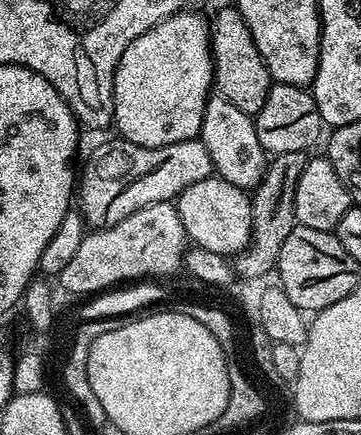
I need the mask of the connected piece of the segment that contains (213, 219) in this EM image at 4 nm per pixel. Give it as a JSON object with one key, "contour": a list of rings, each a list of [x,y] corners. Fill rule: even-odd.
{"contour":[[[218,175],[193,182],[177,198],[177,207],[192,245],[231,258],[251,243],[251,196],[244,189],[220,180]]]}

